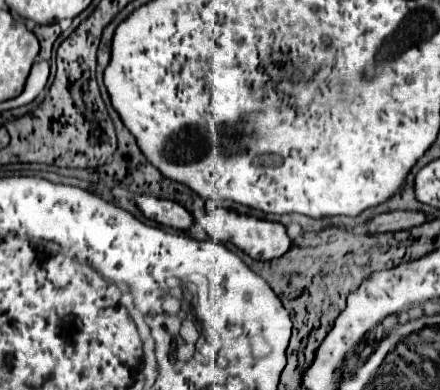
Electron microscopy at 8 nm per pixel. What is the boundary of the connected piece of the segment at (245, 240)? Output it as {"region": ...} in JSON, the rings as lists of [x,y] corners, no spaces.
{"region":[[[212,207],[208,211],[208,219],[202,223],[202,227],[208,231],[208,235],[220,243],[232,243],[238,249],[242,249],[246,255],[250,255],[252,259],[260,259],[260,261],[270,261],[276,257],[282,257],[292,241],[286,235],[286,229],[280,223],[274,221],[264,221],[258,217],[250,217],[250,215],[240,215],[236,211],[228,211],[228,209],[216,209]]]}

